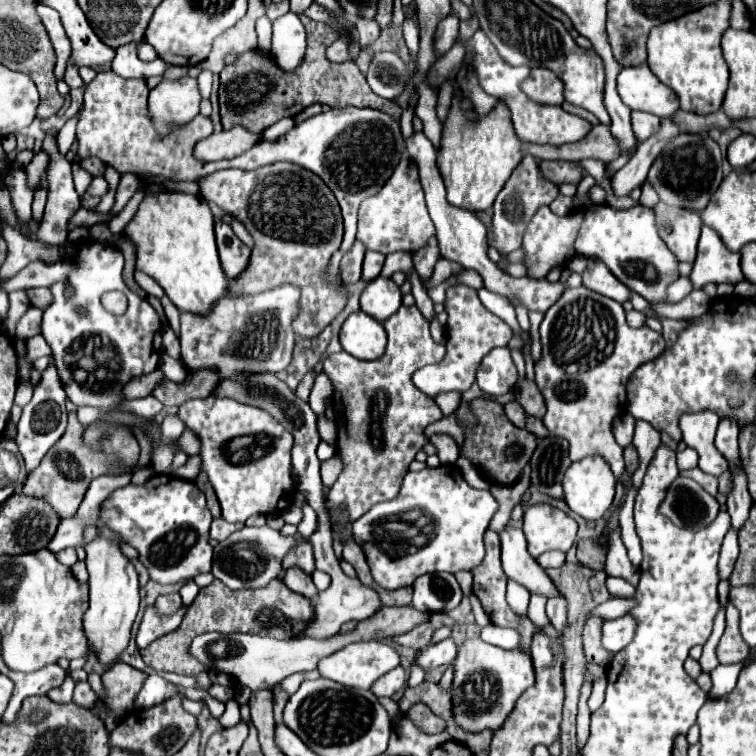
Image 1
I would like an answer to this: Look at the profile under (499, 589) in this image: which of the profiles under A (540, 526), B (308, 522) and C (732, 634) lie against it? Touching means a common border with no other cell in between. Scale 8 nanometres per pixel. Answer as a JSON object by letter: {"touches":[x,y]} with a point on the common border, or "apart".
{"A":"apart","B":"apart","C":"apart"}

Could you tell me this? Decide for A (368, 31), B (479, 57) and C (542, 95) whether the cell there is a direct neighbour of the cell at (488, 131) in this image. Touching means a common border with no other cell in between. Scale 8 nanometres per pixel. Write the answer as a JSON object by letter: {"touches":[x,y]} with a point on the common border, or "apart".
{"A":"apart","B":{"touches":[511,120]},"C":"apart"}

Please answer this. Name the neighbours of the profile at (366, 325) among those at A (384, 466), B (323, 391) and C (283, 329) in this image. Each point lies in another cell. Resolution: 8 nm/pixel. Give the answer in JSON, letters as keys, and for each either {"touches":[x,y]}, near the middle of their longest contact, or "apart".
{"A":{"touches":[372,359]},"B":"apart","C":"apart"}

